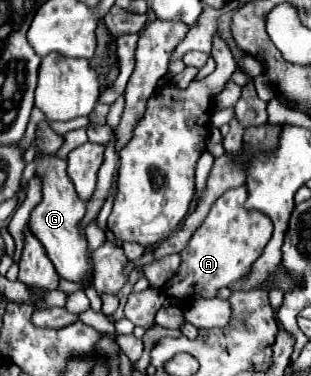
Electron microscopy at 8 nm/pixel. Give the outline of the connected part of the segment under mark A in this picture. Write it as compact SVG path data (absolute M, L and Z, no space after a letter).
M244 186L228 190L214 202L206 220L192 234L188 246L180 252L180 268L162 288L166 296L178 298L182 302L198 298L216 298L220 288L230 286L248 274L250 266L262 254L264 246L272 236L272 224L268 216L262 216L262 212L248 212L244 208L244 202Z

